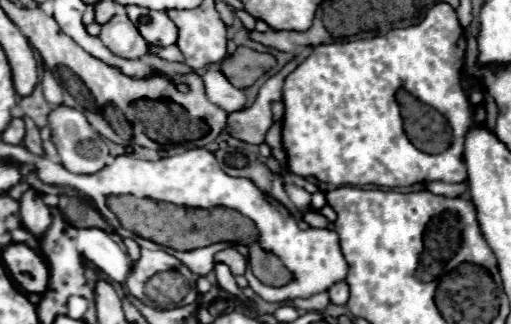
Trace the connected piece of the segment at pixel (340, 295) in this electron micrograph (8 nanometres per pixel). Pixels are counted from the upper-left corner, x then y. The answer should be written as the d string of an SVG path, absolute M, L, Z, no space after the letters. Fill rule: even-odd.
M346 282L334 284L334 286L328 290L328 294L330 294L330 302L332 302L332 304L346 304L346 302L348 302L348 284L346 284Z

